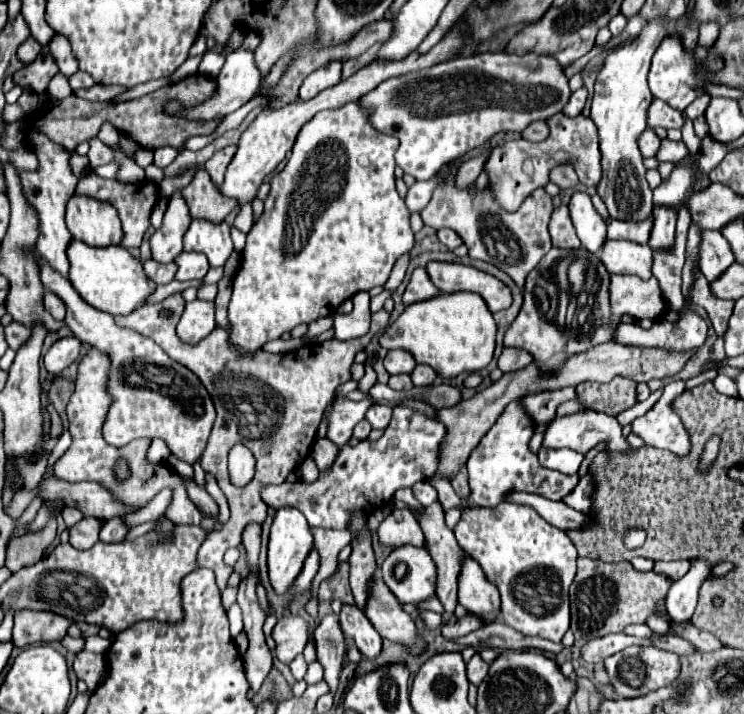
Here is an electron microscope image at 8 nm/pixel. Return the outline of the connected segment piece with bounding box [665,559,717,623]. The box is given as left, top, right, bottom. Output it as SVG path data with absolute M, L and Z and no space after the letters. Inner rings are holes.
M701 559L699 563L691 565L691 569L685 577L681 577L677 583L671 585L667 599L665 599L665 605L667 605L667 611L669 611L673 621L679 623L679 621L693 617L697 597L699 597L699 589L703 585L703 581L707 577L711 577L715 565L717 563L713 563L713 561Z

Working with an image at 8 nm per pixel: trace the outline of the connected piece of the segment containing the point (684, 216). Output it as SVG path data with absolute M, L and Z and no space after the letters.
M683 205L677 215L675 247L669 251L655 253L653 257L653 277L657 277L665 303L673 311L679 311L679 307L683 305L681 267L685 261L685 243L687 243L689 223L691 223L691 215L689 215L689 209Z

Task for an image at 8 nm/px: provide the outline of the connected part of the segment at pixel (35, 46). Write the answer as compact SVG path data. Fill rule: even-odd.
M29 37L25 42L23 42L17 50L17 57L19 57L19 53L25 53L25 61L23 61L23 57L19 59L21 63L32 63L37 55L41 52L42 45L40 45L37 41L33 40L32 37Z

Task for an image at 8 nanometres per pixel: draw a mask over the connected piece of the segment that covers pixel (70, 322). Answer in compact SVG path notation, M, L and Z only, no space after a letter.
M37 251L35 255L39 261L39 277L43 287L63 299L67 307L67 327L77 339L109 355L111 407L103 423L105 441L113 447L123 447L133 439L153 441L155 437L159 437L167 443L167 449L177 459L193 465L199 459L201 451L205 451L215 421L213 401L197 375L181 363L169 359L169 355L165 355L165 351L161 351L161 347L153 343L153 339L137 331L117 327L109 313L97 311L95 307L85 303L63 275L57 275L57 271L53 271Z

